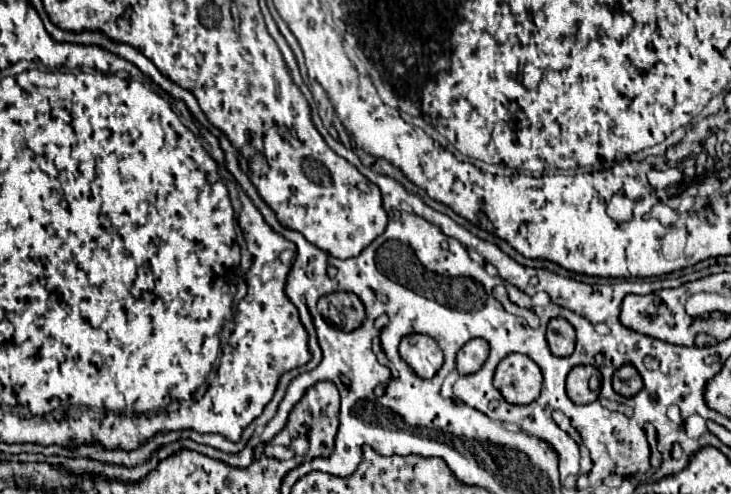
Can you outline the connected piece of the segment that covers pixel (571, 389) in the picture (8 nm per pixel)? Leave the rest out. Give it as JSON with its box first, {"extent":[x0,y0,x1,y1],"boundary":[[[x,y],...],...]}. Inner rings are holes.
{"extent":[567,366,601,404],"boundary":[[[575,366],[567,376],[567,396],[575,404],[591,404],[599,398],[601,380],[593,366]]]}

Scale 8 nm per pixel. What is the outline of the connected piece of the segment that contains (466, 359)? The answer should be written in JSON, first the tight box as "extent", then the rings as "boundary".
{"extent":[457,338,489,374],"boundary":[[[483,338],[469,340],[457,354],[457,372],[459,374],[475,374],[489,356],[489,344]]]}

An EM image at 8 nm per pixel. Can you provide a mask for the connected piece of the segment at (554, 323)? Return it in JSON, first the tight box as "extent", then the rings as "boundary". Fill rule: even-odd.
{"extent":[547,318,575,356],"boundary":[[[553,318],[547,326],[549,350],[555,356],[571,356],[575,350],[575,330],[565,318]]]}

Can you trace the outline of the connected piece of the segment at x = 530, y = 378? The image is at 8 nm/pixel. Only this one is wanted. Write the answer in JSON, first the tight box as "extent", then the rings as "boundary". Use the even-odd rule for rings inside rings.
{"extent":[493,354,541,404],"boundary":[[[509,354],[495,370],[493,384],[509,404],[529,404],[541,392],[541,368],[525,354]]]}

